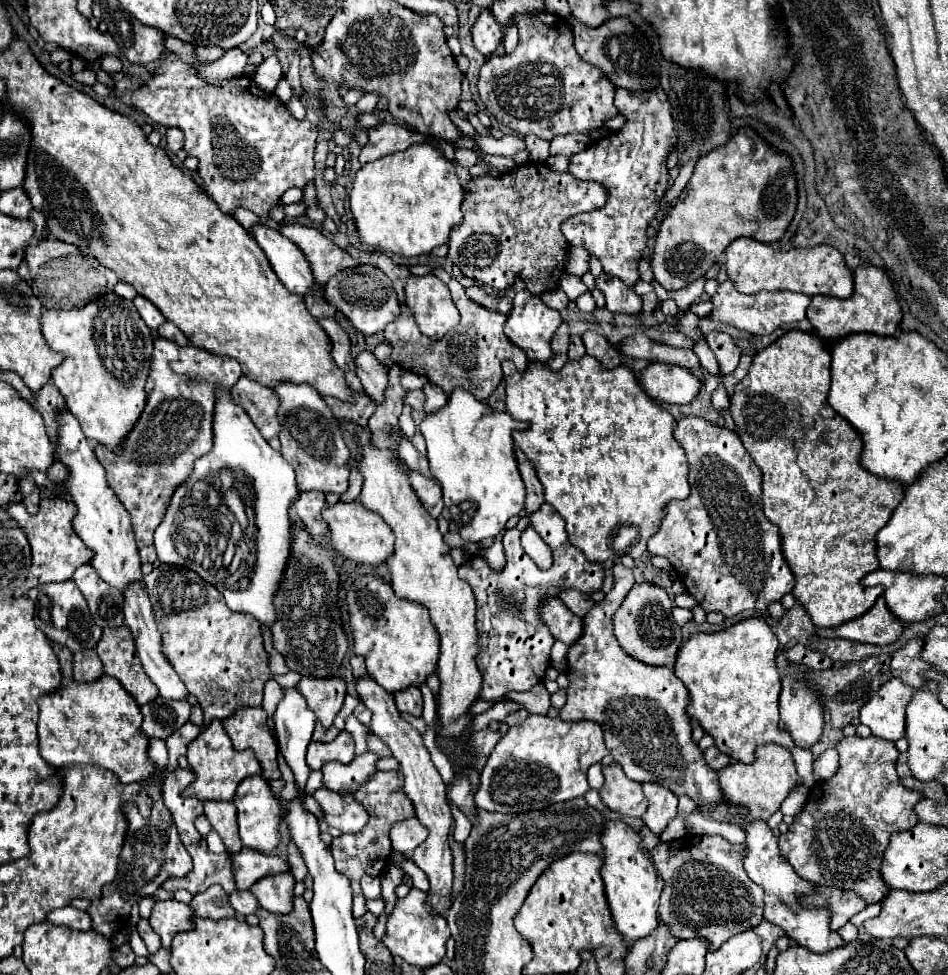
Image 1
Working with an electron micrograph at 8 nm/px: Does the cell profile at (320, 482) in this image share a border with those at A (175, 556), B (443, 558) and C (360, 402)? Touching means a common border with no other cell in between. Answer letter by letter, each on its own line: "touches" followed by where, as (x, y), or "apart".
A: touches (293, 468)
B: touches (345, 444)
C: touches (329, 408)

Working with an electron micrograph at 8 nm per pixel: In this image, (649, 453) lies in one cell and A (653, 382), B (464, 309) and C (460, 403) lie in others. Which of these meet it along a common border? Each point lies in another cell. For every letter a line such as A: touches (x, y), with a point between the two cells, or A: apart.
A: touches (645, 391)
B: touches (514, 365)
C: touches (516, 429)

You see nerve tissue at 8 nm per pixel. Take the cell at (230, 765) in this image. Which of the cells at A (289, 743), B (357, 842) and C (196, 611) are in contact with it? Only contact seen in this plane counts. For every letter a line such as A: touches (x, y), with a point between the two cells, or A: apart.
A: apart
B: apart
C: touches (212, 720)

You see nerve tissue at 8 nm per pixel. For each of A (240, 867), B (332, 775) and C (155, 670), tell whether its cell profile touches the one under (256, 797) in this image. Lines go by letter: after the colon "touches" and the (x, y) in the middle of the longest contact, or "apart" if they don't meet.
A: touches (257, 851)
B: apart
C: apart

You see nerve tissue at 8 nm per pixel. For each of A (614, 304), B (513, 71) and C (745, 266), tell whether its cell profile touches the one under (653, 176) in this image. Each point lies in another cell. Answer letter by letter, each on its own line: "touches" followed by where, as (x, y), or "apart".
A: touches (617, 278)
B: touches (614, 102)
C: apart

